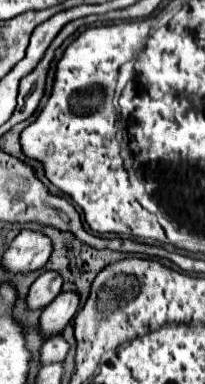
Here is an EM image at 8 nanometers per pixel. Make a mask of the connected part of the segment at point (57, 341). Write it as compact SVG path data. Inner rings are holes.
M62 334L58 336L52 336L44 342L42 346L42 354L40 354L40 360L42 364L48 364L48 362L58 362L58 360L64 360L66 354L70 350L70 344L64 340Z

